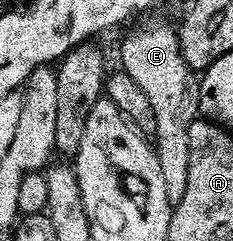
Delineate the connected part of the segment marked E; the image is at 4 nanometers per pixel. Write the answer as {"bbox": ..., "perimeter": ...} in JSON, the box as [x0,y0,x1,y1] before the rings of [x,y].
{"bbox":[121,26,200,204],"perimeter":[[[142,26],[134,30],[122,42],[121,69],[148,96],[156,114],[156,149],[160,160],[160,172],[164,172],[164,188],[168,188],[168,200],[177,204],[184,200],[188,188],[188,128],[200,118],[199,75],[184,60],[180,52],[177,29],[170,26]]]}

